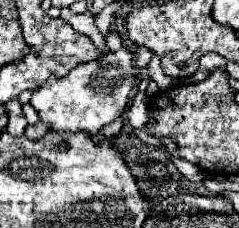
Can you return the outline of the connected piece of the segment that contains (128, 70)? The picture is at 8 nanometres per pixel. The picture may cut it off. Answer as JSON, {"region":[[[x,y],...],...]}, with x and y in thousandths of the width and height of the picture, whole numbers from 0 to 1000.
{"region":[[[498,215],[473,232],[473,285],[364,276],[297,303],[272,338],[205,338],[155,399],[138,399],[130,461],[163,496],[163,531],[205,548],[222,583],[289,583],[339,575],[414,583],[439,548],[473,539],[523,487],[540,452],[540,408],[573,329],[573,303],[548,285],[556,232],[548,215]]]}

